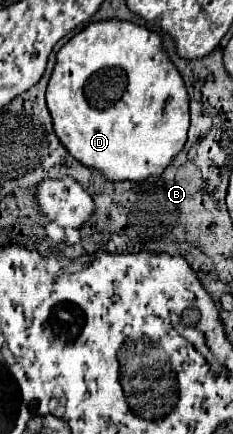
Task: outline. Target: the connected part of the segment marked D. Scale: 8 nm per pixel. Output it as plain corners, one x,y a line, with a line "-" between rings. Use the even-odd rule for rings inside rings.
103,20
103,22
93,22
79,34
75,34
59,52
57,52
57,62
51,74
51,80
47,84
47,108
53,118
53,128
57,132
57,138
65,148
69,148
69,154
73,154
83,166
89,166
93,170
99,170
109,182
143,182
151,176
161,176
163,170
175,160
175,156
183,150
187,142
187,128
189,128
189,96
185,92
185,84
181,80
181,74
169,60
169,56
161,48
161,38
147,30
145,26
133,24
133,22
121,22
121,20

